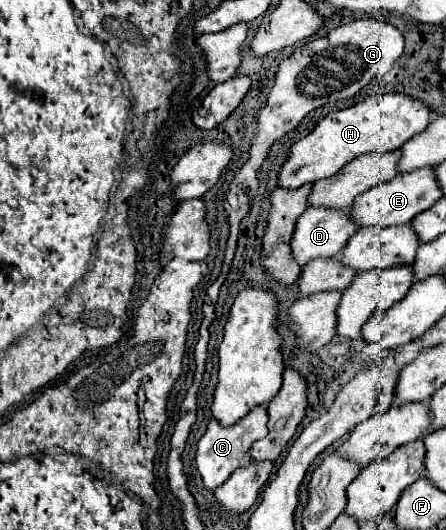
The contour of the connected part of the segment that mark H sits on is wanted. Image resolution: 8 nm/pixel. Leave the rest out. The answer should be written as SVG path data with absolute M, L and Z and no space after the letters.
M401 93L373 95L361 103L351 105L349 109L329 113L317 123L317 127L295 141L289 149L285 163L279 167L277 185L283 189L299 189L301 185L315 183L335 175L343 165L353 161L357 155L371 151L389 153L399 149L413 135L421 133L429 123L429 109L421 101L413 101Z

